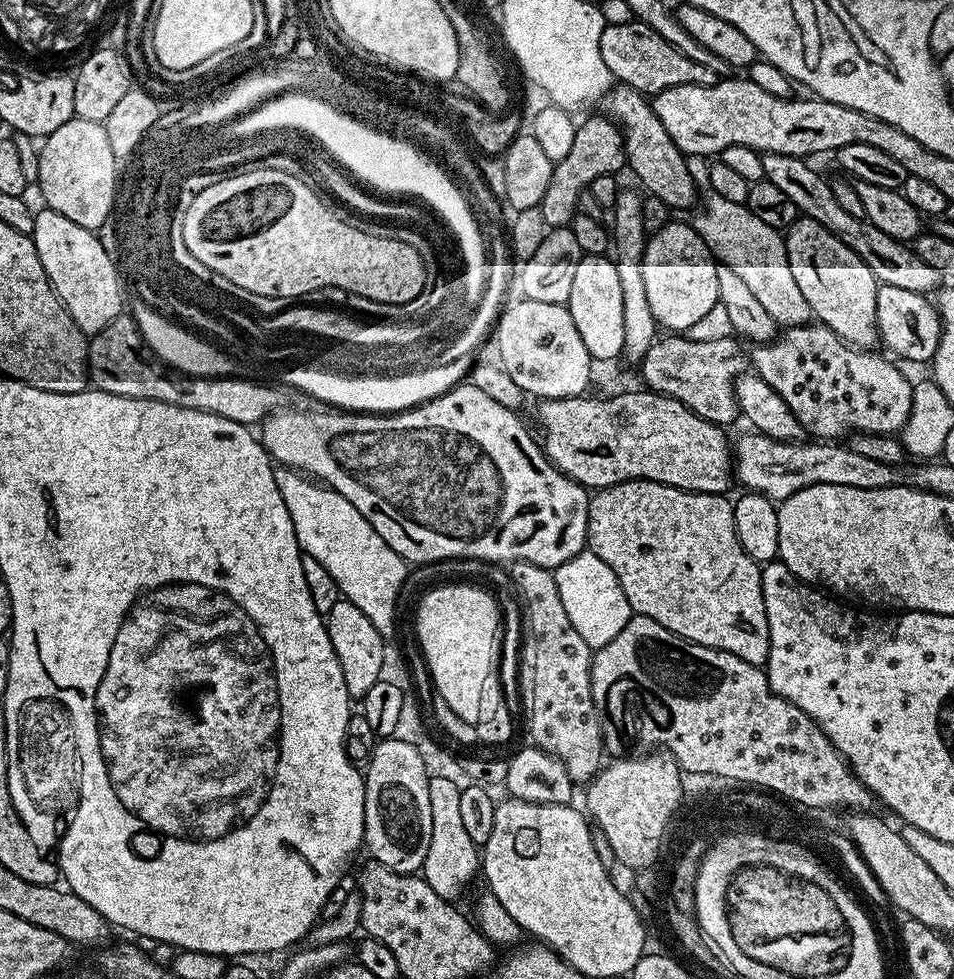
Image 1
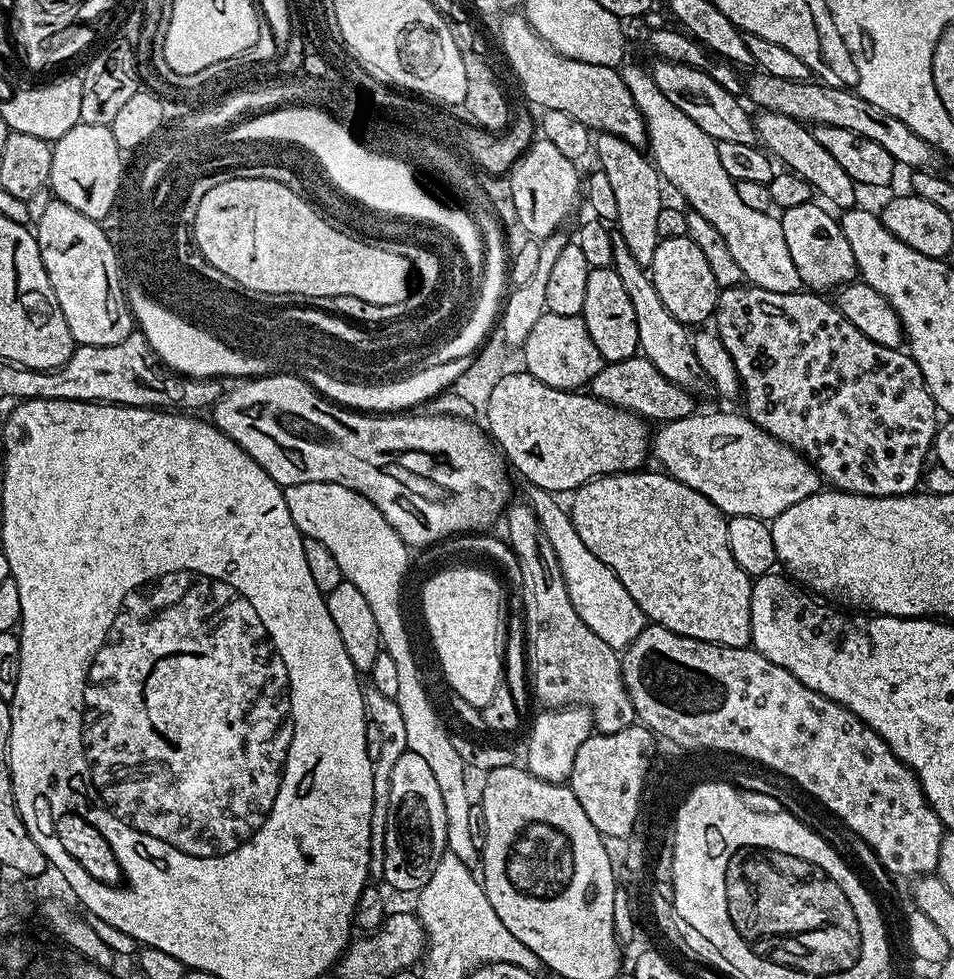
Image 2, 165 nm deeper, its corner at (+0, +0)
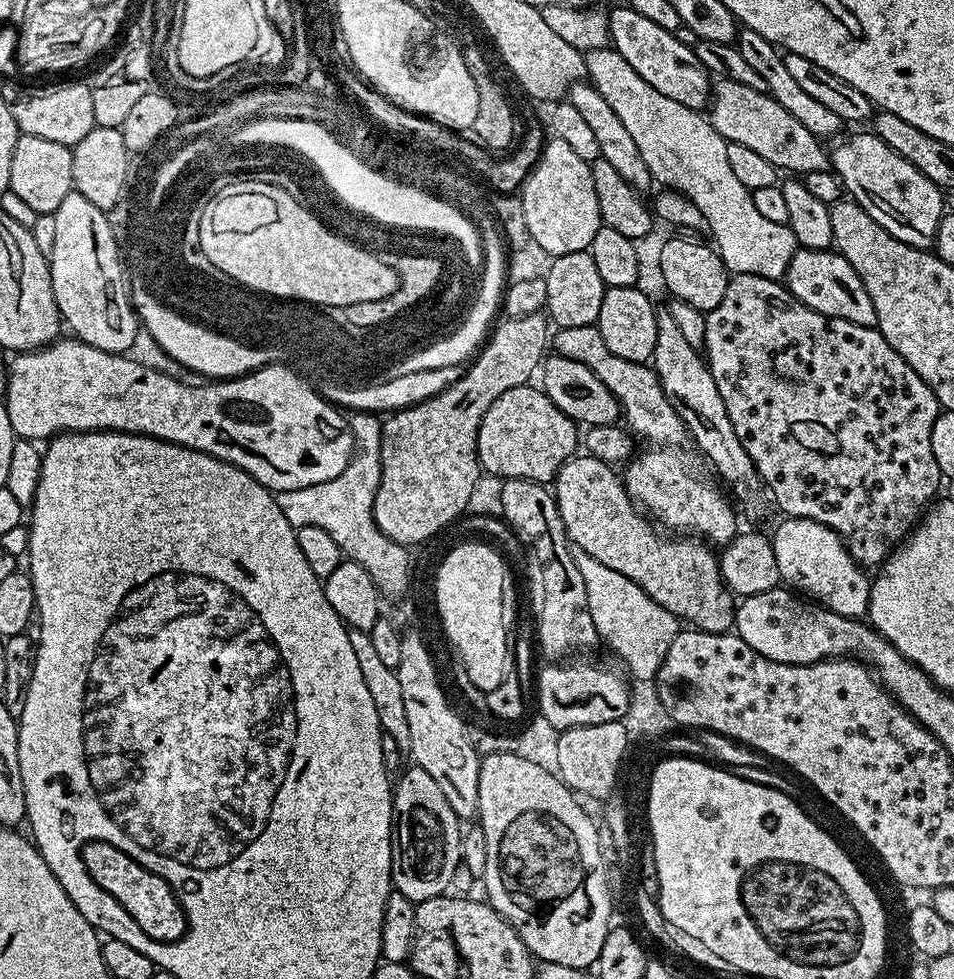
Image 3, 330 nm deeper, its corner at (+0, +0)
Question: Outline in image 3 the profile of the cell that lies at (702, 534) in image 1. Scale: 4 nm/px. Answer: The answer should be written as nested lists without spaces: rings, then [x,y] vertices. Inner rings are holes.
[[[587,454],[573,455],[558,470],[554,481],[554,495],[562,514],[564,528],[568,531],[569,541],[582,546],[590,558],[597,559],[602,565],[632,579],[658,606],[664,607],[680,622],[693,629],[702,632],[726,632],[735,625],[737,605],[734,603],[732,591],[724,583],[720,573],[717,553],[712,553],[713,549],[703,539],[693,538],[688,534],[676,538],[680,540],[667,540],[666,537],[659,536],[656,533],[657,525],[628,496],[624,481],[613,465]]]

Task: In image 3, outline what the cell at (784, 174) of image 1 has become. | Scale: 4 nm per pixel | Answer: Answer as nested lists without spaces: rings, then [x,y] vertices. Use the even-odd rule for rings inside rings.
[[[624,6],[608,12],[608,35],[611,47],[622,54],[622,58],[634,66],[634,74],[638,74],[642,82],[650,82],[658,94],[666,94],[666,98],[674,98],[674,102],[682,102],[682,106],[697,110],[709,103],[713,77],[696,57],[695,47],[691,43],[683,44],[677,33],[658,26],[658,22],[650,22],[650,18],[642,18],[642,14],[630,6]]]

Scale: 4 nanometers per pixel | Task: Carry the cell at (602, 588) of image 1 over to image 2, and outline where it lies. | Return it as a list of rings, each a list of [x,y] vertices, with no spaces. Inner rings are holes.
[[[525,481],[523,496],[535,513],[538,514],[542,530],[550,541],[550,546],[557,554],[562,574],[566,579],[567,593],[578,616],[586,622],[586,626],[602,638],[607,645],[621,651],[632,644],[634,638],[647,627],[648,619],[643,610],[634,602],[630,592],[618,581],[617,575],[600,559],[587,549],[586,544],[578,537],[574,529],[571,513],[558,504],[559,500],[553,493],[543,490],[540,486]]]

